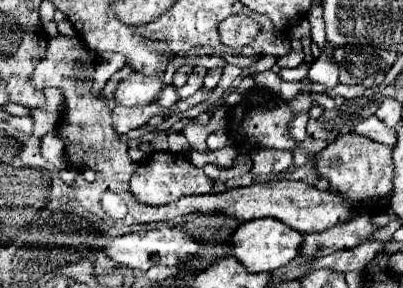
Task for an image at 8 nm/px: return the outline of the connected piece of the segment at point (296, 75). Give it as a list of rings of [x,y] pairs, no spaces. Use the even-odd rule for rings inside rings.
[[[302,63],[298,69],[280,69],[278,75],[280,75],[284,81],[302,81],[302,79],[306,79],[306,75],[308,75],[308,65]]]

